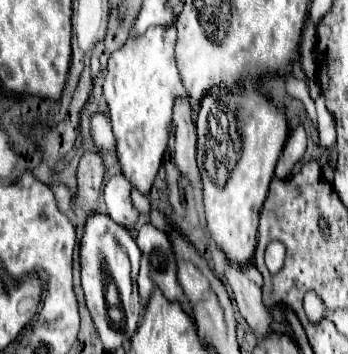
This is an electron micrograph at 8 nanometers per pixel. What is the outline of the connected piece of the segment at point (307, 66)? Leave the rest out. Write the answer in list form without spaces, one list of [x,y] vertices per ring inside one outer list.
[[[307,20],[305,28],[303,28],[303,38],[301,38],[301,66],[305,76],[311,80],[315,78],[317,72],[317,64],[315,64],[315,24],[311,20]]]

